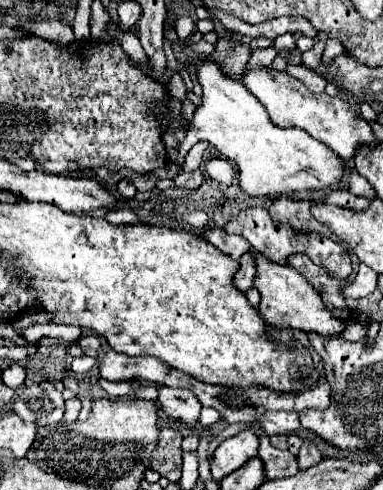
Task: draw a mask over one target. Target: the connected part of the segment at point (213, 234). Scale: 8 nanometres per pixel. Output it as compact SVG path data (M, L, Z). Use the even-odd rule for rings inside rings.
M222 228L204 230L204 240L208 240L210 244L214 244L218 250L222 250L224 254L228 254L234 260L238 260L244 252L250 250L250 244L242 236L226 234Z

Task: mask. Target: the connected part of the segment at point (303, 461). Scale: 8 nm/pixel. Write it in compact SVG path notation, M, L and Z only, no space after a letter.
M304 440L302 448L298 452L298 466L304 470L308 466L314 466L320 460L322 460L322 454L320 454L318 446L314 442L310 442L310 440Z

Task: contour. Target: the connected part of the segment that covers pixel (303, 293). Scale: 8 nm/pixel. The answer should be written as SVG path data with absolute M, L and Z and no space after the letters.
M252 252L252 258L256 262L254 286L258 288L258 292L262 296L258 312L264 316L264 320L270 326L294 328L294 330L302 330L302 332L318 332L324 336L338 336L344 330L344 322L332 318L330 310L322 304L320 294L308 284L308 280L298 270L270 262L268 258L260 256L258 252Z

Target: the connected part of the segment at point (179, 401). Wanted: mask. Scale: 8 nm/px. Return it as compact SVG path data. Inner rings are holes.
M162 387L159 390L158 402L162 404L162 410L180 422L196 424L200 418L202 404L198 398L186 389Z

